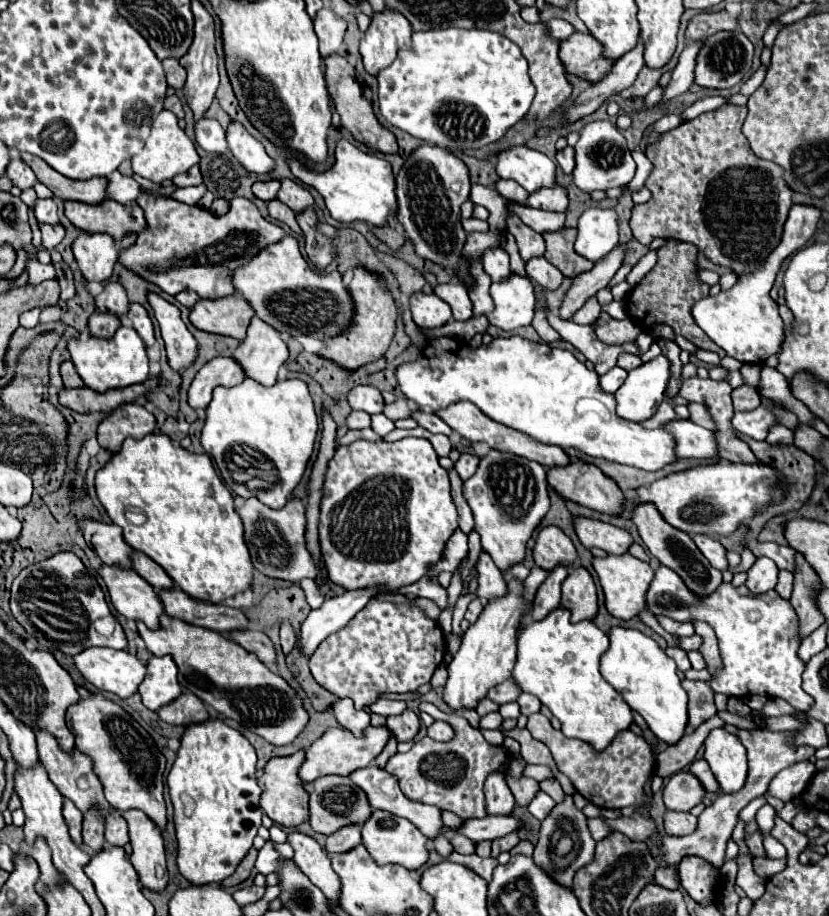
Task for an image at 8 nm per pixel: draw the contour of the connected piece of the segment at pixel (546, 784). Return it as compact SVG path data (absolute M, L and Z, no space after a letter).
M552 777L552 779L544 779L544 781L540 781L540 789L546 791L556 803L562 801L562 797L564 797L564 791L562 791L558 779L554 779L554 777Z

